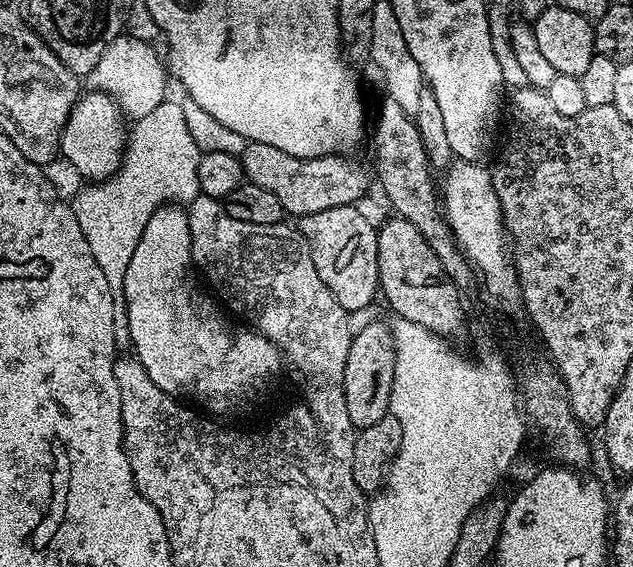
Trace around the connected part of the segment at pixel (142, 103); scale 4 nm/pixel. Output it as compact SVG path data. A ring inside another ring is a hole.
M127 35L115 37L106 47L102 59L94 63L94 67L86 75L91 88L98 93L104 93L116 101L116 106L125 118L137 121L149 111L154 111L169 96L168 81L170 73L166 61L161 54L156 53L153 42L142 42L140 39Z

